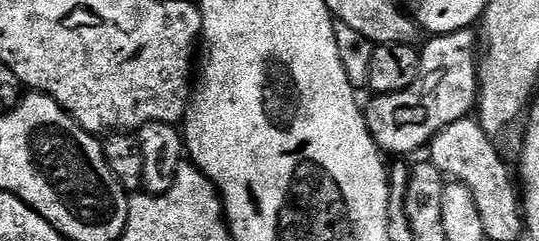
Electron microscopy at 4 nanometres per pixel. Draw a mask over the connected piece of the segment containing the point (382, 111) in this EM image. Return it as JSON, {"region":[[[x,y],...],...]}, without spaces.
{"region":[[[474,30],[454,31],[452,35],[436,35],[424,42],[419,56],[419,76],[409,89],[392,95],[375,95],[371,104],[366,104],[365,114],[367,128],[373,137],[373,141],[380,151],[391,157],[407,157],[414,151],[419,151],[428,146],[432,139],[437,137],[449,125],[453,125],[459,119],[466,119],[476,110],[477,96],[479,94],[479,63],[477,52],[481,43]]]}

